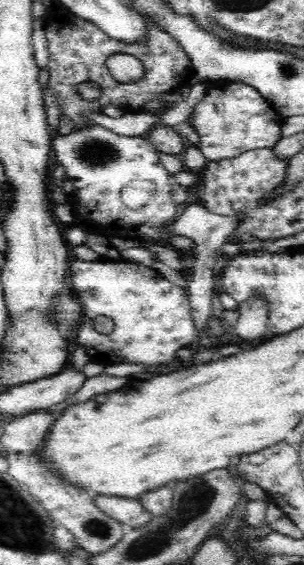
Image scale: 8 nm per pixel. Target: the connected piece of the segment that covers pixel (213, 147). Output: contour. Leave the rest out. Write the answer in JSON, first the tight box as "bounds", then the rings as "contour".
{"bounds":[189,79,281,161],"contour":[[[217,79],[210,86],[207,96],[195,105],[189,123],[199,135],[198,148],[211,161],[239,156],[256,148],[272,148],[281,136],[279,113],[255,88],[231,83],[227,79]]]}

